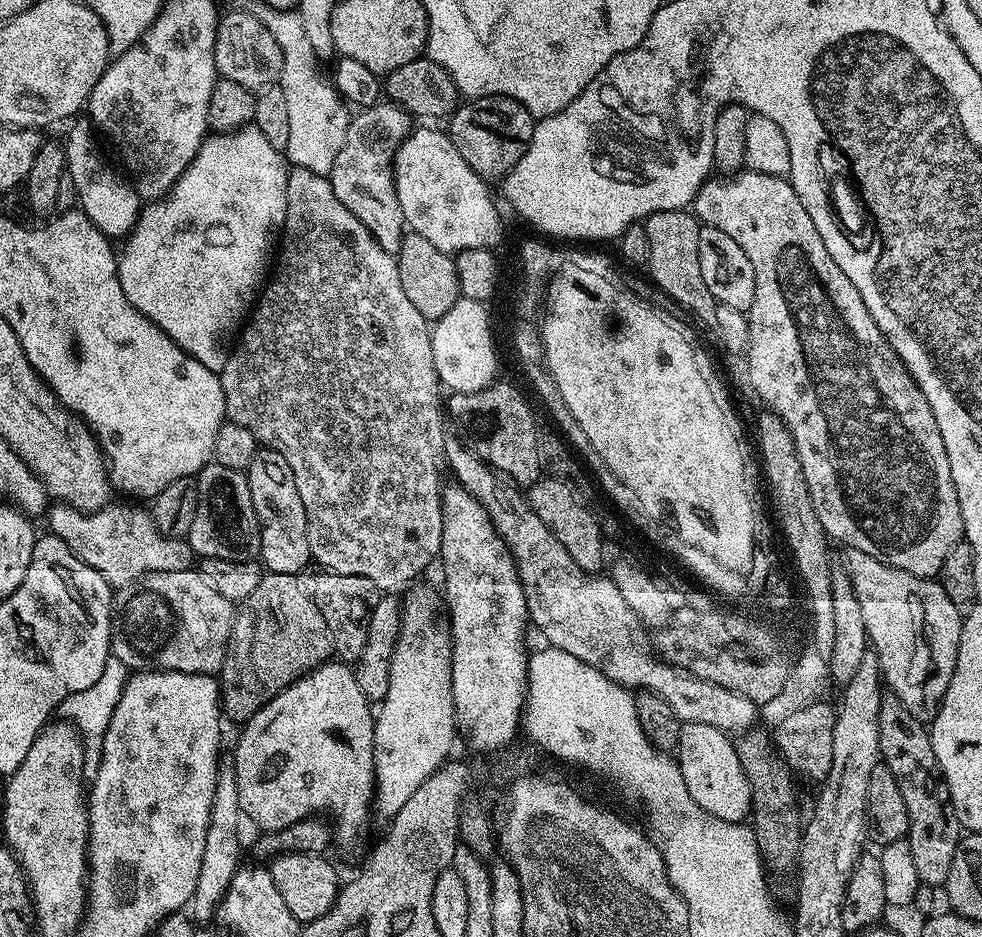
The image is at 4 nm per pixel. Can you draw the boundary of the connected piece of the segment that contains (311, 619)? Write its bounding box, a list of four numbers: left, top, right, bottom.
[218,572,333,722]

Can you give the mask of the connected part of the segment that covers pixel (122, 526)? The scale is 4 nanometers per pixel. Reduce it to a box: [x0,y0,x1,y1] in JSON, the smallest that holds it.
[46,502,194,586]

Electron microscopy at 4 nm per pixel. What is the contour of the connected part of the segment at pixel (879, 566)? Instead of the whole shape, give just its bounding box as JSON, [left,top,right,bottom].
[846,548,962,722]

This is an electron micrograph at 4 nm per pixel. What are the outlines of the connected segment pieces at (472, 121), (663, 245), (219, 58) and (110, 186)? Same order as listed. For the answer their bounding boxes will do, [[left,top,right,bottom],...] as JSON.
[[450,96,536,182],[643,210,716,326],[214,11,282,90],[64,119,142,238]]

